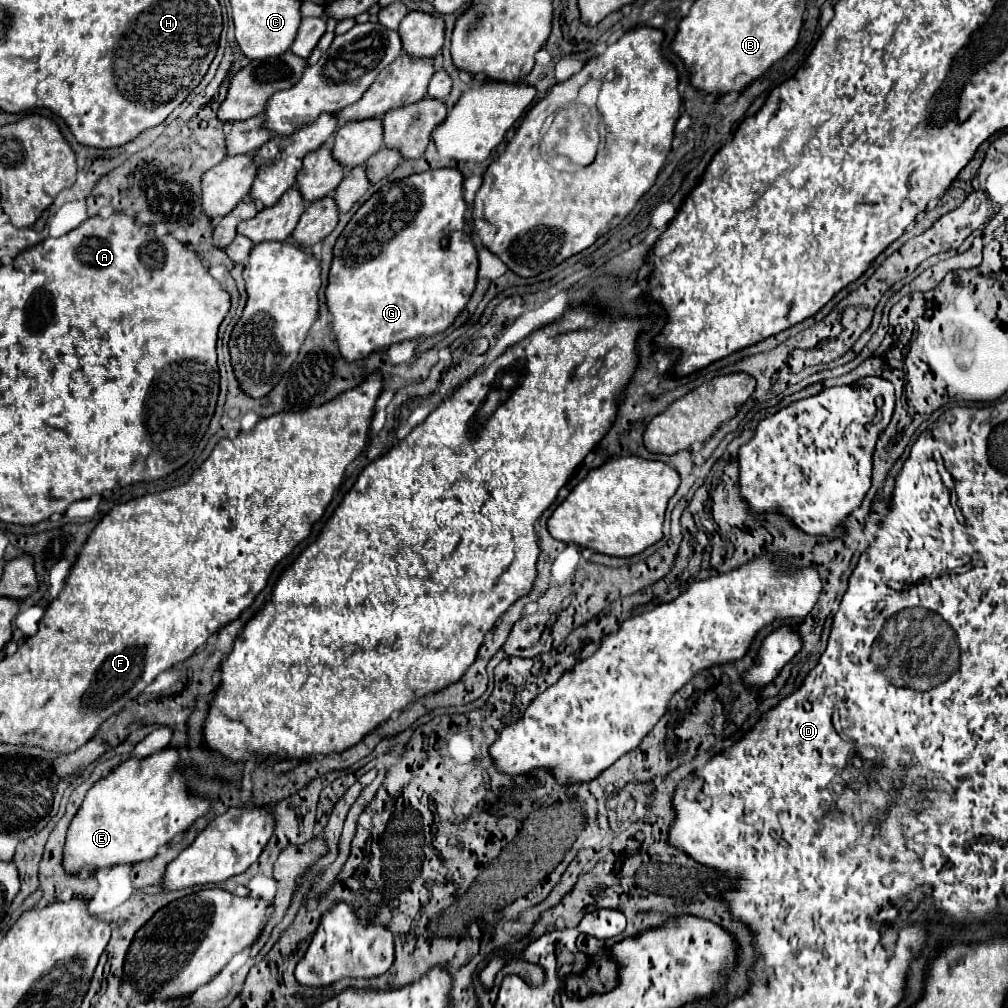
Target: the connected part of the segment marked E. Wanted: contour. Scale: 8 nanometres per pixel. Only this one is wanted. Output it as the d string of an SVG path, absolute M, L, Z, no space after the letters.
M164 748L148 758L130 758L98 780L86 794L80 812L72 818L64 844L62 866L68 874L94 874L100 868L138 864L156 856L158 848L206 814L210 802L186 790L184 776L176 770L178 750Z

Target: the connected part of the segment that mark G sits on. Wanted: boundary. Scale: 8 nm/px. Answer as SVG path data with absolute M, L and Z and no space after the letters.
M440 168L440 170L420 172L420 174L408 176L404 180L386 182L376 194L372 194L358 208L358 212L352 216L352 220L342 230L342 234L336 240L336 246L334 246L334 260L332 260L332 266L330 266L328 286L326 286L324 294L326 294L326 306L332 314L332 332L334 332L334 338L338 342L338 350L344 356L346 362L368 358L372 352L384 350L384 348L388 348L392 344L398 344L398 342L406 342L406 340L414 340L414 338L432 338L432 336L444 332L448 326L452 326L456 316L466 308L466 304L468 304L468 300L474 292L476 278L478 278L478 256L476 256L476 246L470 240L466 240L466 232L464 232L466 202L462 198L462 180L464 178L458 170Z

